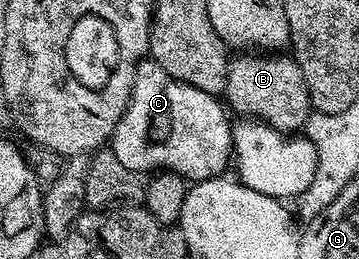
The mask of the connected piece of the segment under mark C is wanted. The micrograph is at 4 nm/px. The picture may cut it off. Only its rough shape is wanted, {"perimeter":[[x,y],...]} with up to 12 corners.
{"perimeter":[[140,66],[109,140],[136,173],[222,176],[233,123],[216,96]]}

